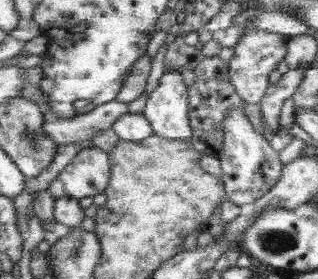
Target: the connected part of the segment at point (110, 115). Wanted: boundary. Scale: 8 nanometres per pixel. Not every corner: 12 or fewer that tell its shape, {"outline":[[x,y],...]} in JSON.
{"outline":[[115,100],[69,119],[49,117],[44,130],[57,145],[92,140],[129,112]]}

